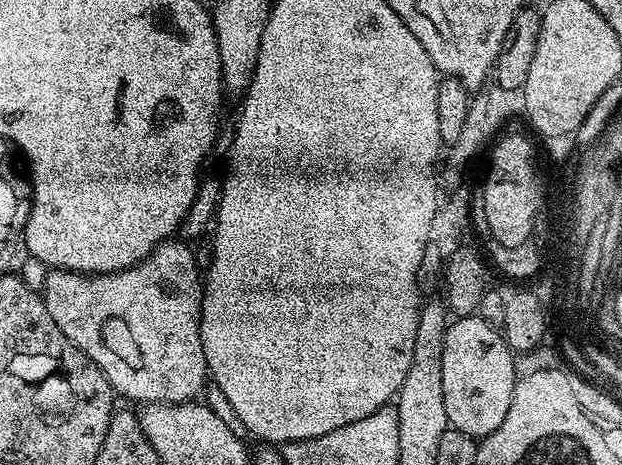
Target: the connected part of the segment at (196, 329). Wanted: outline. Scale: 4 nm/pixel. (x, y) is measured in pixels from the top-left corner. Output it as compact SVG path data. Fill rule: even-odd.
M180 239L166 240L146 259L120 273L74 273L70 269L52 269L46 275L42 296L50 319L62 327L66 339L73 341L104 372L119 396L121 393L135 403L165 401L176 405L179 401L195 401L201 396L204 384L209 384L210 374L200 334L200 304L204 298L201 267L212 261L212 242L201 240L197 244L200 246L196 249L196 257L188 245L191 244Z

